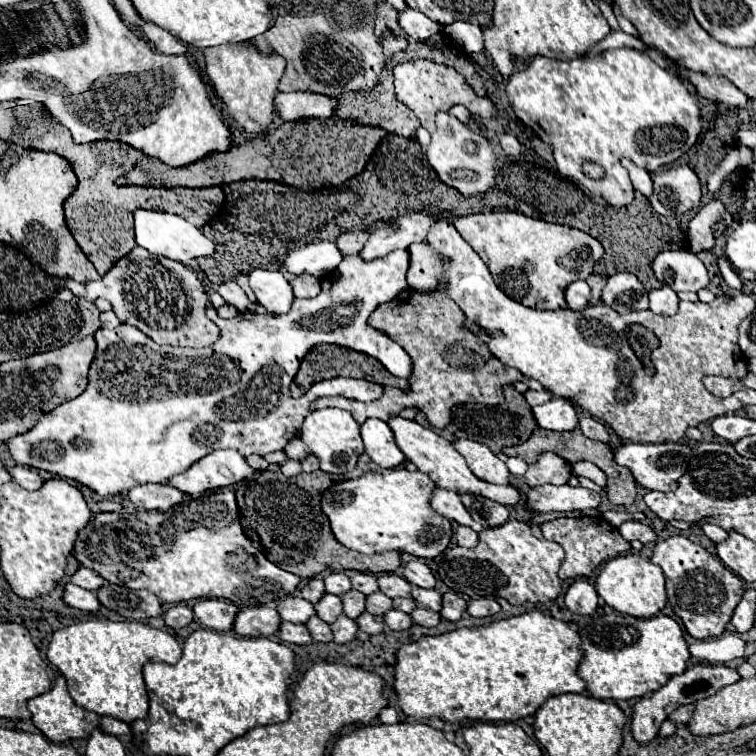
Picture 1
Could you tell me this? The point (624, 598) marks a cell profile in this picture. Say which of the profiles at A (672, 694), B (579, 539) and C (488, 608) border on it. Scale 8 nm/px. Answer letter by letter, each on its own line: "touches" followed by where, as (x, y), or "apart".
A: apart
B: touches (617, 556)
C: apart

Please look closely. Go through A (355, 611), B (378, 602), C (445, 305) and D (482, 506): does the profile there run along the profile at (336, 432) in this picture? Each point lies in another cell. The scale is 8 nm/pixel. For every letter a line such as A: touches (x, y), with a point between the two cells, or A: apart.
A: apart
B: apart
C: touches (339, 408)
D: apart

